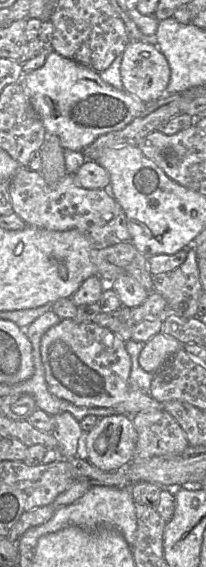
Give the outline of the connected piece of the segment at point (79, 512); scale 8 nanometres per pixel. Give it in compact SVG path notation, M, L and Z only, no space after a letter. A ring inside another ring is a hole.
M91 485L89 490L74 503L56 509L50 520L29 528L20 539L18 551L34 549L41 536L59 531L68 526L77 526L91 533L116 530L123 535L131 546L136 537L137 517L135 501L131 495L130 488Z

